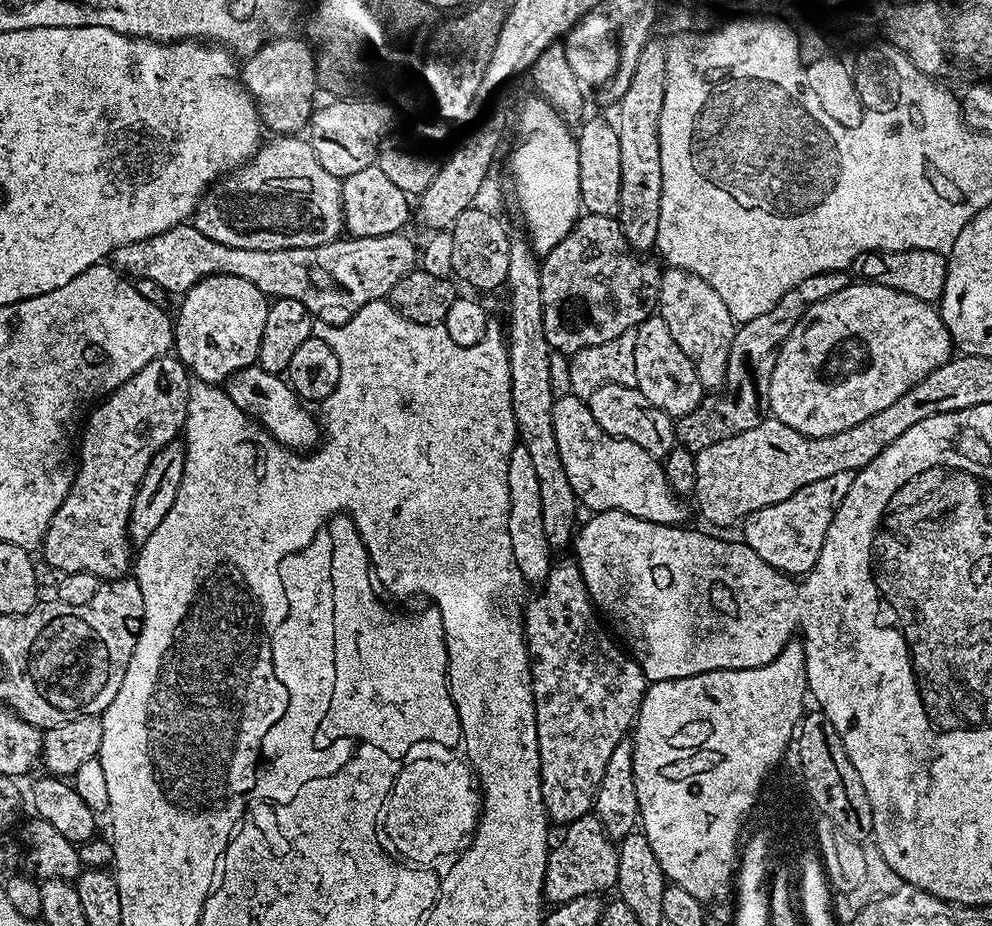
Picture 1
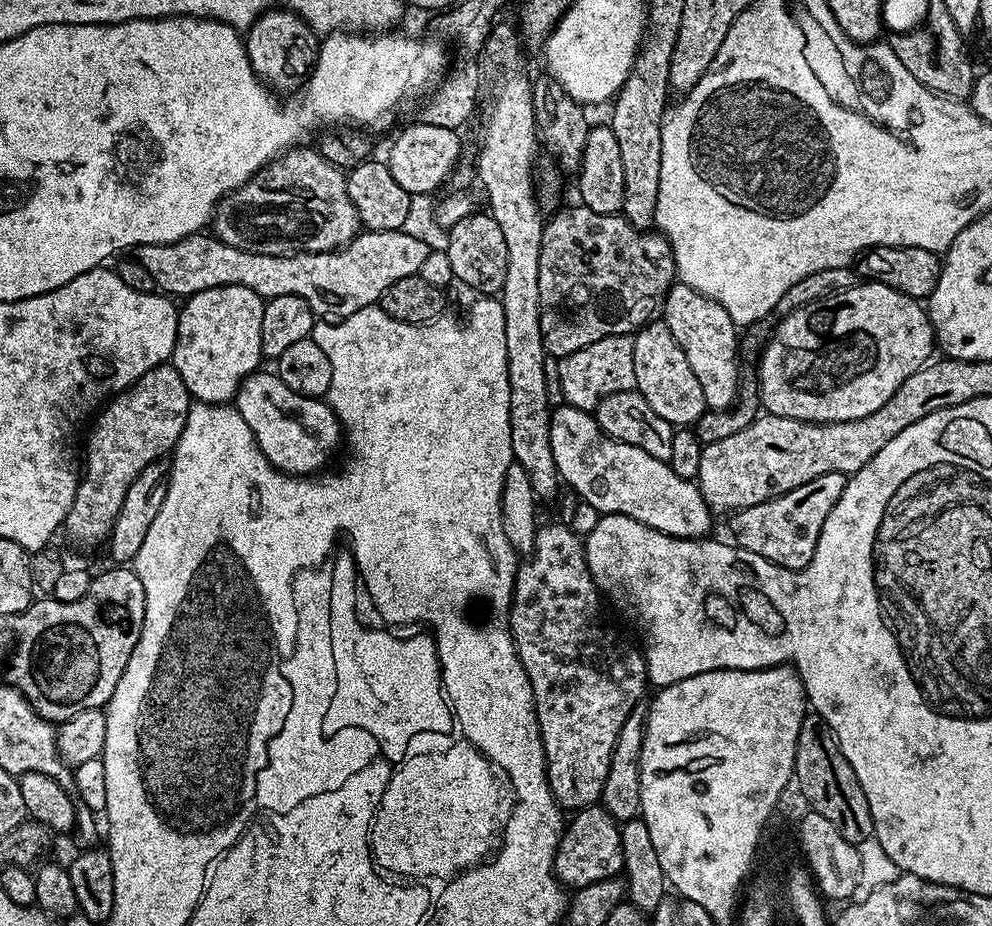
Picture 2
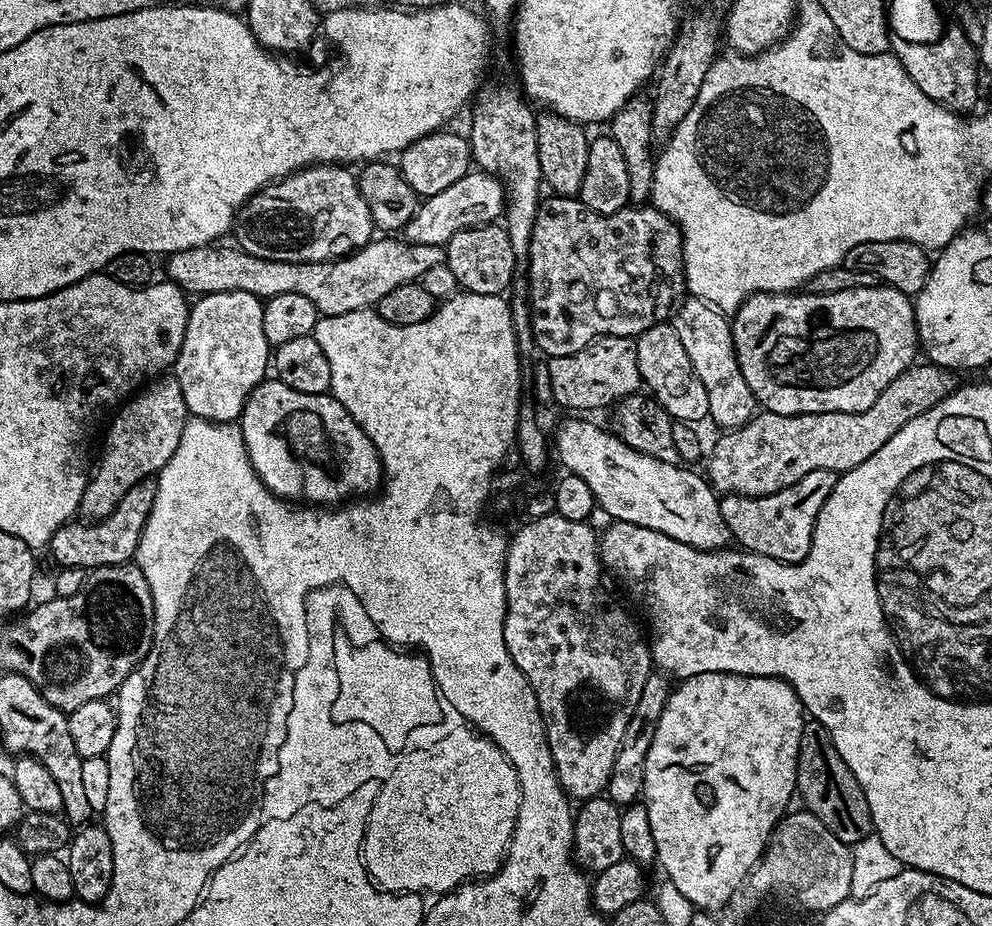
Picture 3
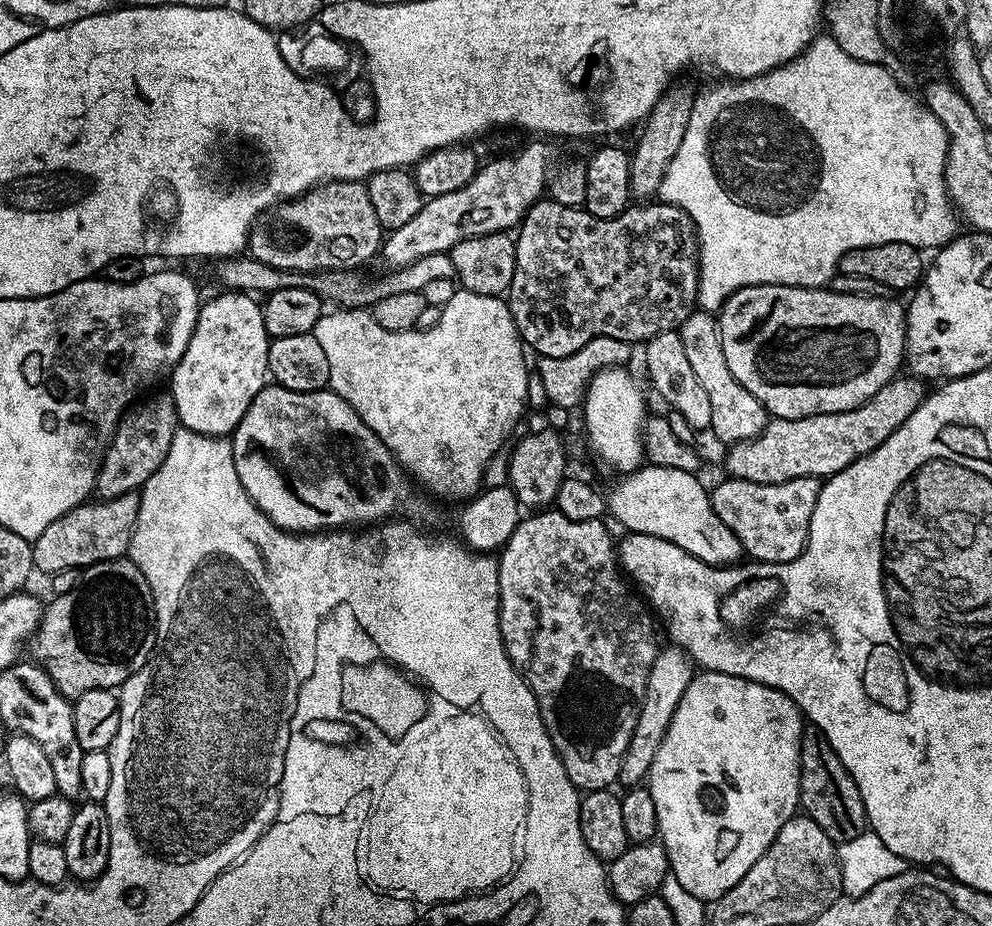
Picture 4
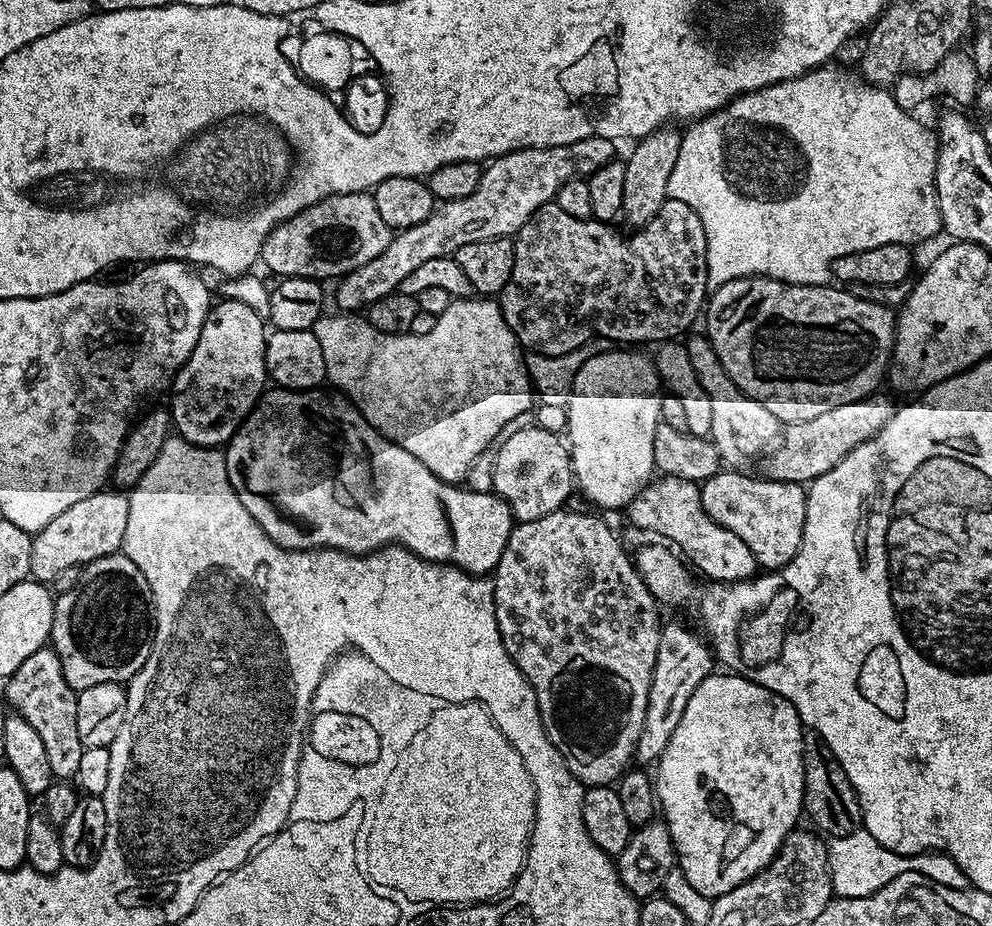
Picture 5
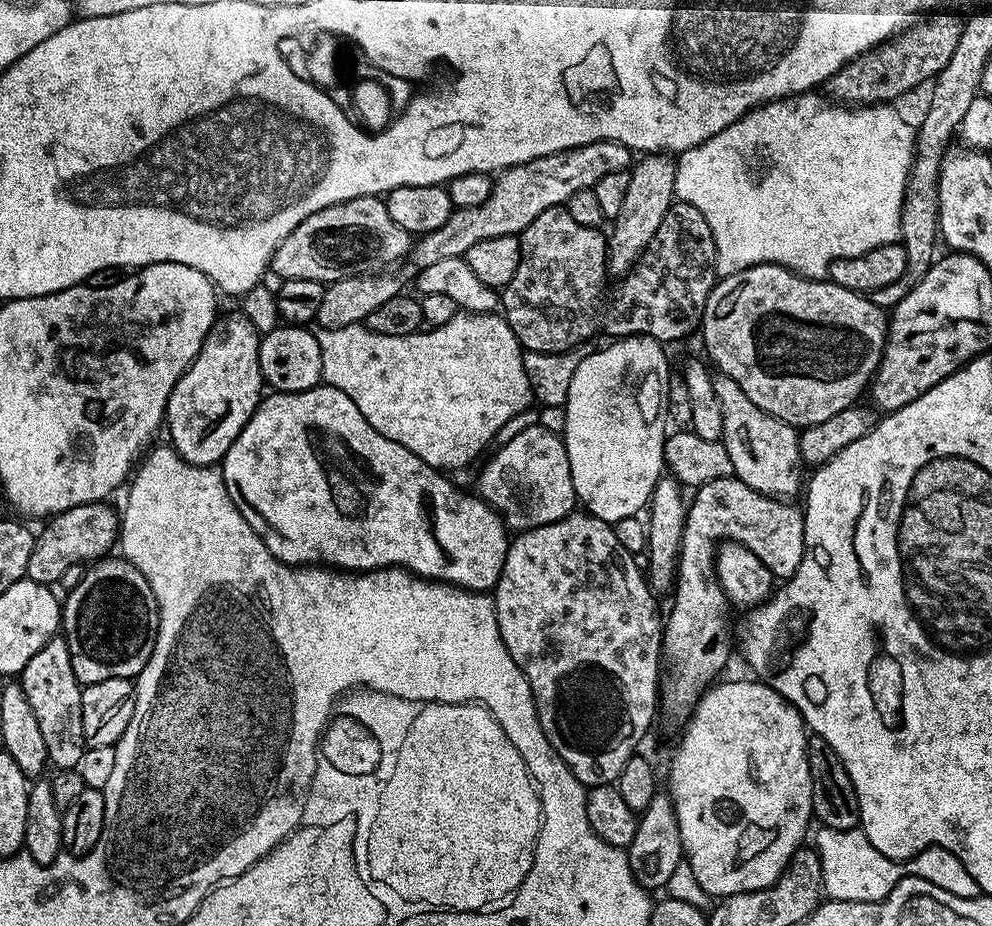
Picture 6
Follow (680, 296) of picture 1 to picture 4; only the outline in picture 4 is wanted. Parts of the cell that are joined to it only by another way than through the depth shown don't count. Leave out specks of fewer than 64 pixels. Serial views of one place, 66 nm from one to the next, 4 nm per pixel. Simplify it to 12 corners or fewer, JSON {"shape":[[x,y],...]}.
{"shape":[[691,312],[678,329],[710,398],[710,432],[731,446],[770,419],[726,366],[717,317]]}

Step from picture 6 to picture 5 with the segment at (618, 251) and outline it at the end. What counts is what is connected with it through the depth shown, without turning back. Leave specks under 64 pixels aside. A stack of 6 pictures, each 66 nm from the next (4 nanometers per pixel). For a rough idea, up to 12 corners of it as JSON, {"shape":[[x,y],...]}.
{"shape":[[655,128],[624,160],[622,216],[643,226],[669,199],[684,141]]}

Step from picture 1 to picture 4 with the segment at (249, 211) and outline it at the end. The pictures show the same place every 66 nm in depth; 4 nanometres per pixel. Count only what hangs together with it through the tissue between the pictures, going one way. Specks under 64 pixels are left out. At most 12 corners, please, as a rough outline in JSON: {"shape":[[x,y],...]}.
{"shape":[[331,180],[252,225],[252,259],[356,270],[382,248],[367,187]]}

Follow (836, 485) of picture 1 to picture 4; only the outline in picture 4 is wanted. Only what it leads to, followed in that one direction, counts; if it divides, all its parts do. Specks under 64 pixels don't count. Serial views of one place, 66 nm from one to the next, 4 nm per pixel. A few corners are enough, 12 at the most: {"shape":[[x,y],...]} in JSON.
{"shape":[[819,476],[724,481],[714,514],[761,564],[804,553]]}

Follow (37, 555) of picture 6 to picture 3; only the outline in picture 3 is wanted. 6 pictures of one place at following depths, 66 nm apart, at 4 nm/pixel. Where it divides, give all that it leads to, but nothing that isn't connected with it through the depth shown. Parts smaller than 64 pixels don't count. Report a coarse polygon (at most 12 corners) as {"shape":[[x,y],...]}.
{"shape":[[155,479],[106,518],[63,524],[47,551],[60,568],[129,563],[150,518]]}

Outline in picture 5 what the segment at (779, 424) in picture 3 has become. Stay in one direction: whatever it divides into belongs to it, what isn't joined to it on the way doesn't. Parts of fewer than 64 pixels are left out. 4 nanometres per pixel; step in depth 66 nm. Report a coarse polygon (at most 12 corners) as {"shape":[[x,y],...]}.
{"shape":[[879,396],[787,425],[767,479],[804,484],[877,436]]}

